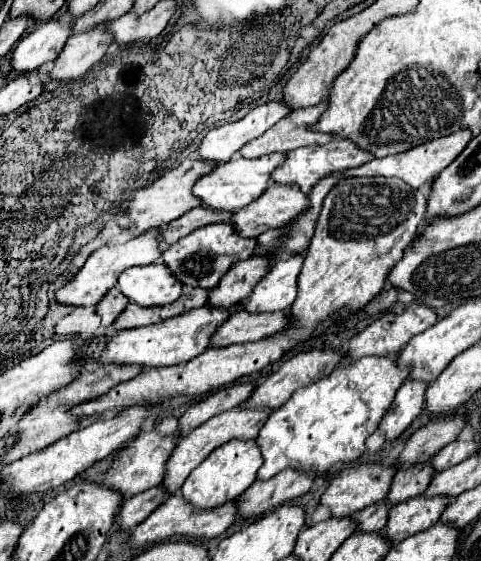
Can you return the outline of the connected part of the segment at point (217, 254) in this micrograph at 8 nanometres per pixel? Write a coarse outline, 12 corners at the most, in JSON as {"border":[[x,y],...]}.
{"border":[[231,223],[169,245],[161,261],[187,287],[211,289],[253,255]]}

